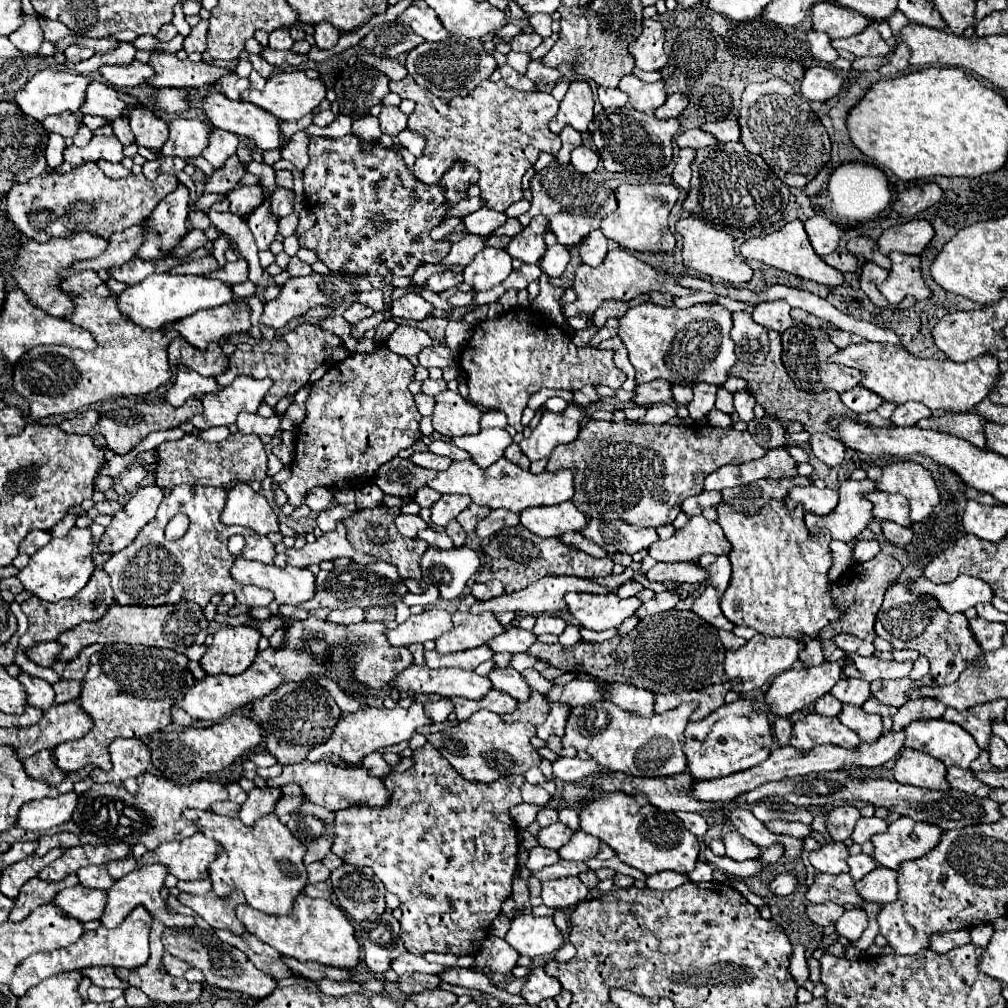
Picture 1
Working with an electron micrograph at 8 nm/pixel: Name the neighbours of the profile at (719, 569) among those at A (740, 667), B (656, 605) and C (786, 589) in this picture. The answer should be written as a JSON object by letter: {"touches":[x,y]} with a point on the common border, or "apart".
{"A":"apart","B":"apart","C":{"touches":[730,576]}}

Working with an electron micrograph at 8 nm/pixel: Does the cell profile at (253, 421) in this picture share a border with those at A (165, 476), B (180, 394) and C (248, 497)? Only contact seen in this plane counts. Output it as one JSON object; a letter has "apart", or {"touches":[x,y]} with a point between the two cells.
{"A":{"touches":[249,434]},"B":"apart","C":"apart"}

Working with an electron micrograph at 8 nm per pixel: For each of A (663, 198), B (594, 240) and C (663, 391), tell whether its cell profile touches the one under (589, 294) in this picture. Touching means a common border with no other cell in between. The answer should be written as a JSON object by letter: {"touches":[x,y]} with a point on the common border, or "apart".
{"A":{"touches":[620,246]},"B":{"touches":[601,259]},"C":"apart"}

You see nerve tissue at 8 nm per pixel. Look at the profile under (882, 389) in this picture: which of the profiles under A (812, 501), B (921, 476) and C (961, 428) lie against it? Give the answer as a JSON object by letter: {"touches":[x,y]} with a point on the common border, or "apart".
{"A":"apart","B":"apart","C":{"touches":[959,411]}}

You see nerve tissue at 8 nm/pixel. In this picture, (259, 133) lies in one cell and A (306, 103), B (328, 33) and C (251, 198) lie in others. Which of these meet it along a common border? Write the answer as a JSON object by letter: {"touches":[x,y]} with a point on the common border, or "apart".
{"A":{"touches":[261,107]},"B":"apart","C":"apart"}

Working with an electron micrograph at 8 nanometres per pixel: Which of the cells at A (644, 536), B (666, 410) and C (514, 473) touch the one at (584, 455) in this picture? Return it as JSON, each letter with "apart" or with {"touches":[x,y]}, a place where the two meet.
{"A":{"touches":[621,522]},"B":{"touches":[644,423]},"C":{"touches":[559,471]}}

